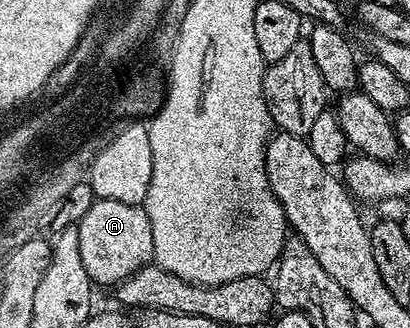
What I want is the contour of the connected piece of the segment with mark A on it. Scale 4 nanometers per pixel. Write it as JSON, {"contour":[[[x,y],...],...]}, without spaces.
{"contour":[[[97,199],[79,220],[79,246],[81,263],[96,286],[119,285],[129,275],[150,266],[155,260],[153,227],[149,227],[147,212],[142,205],[117,203]]]}

